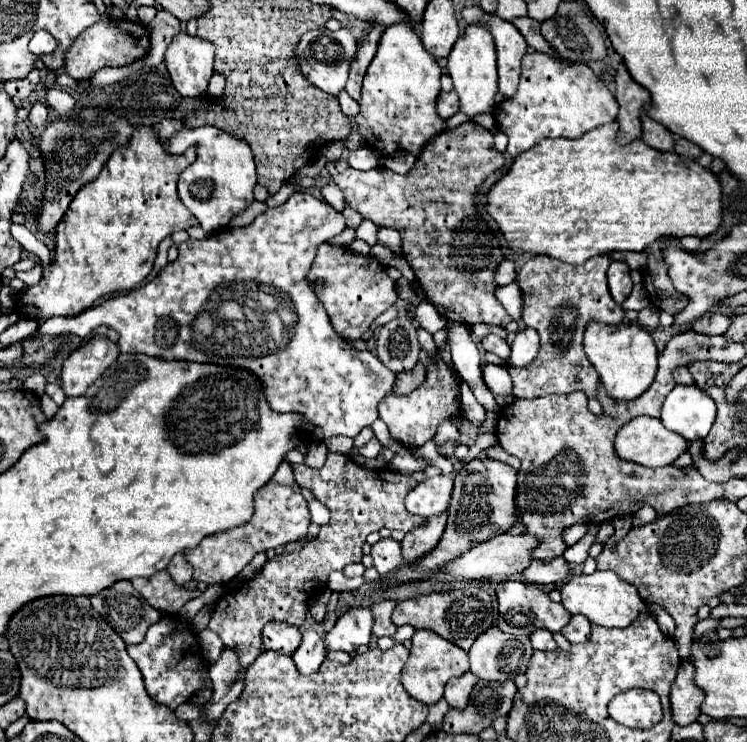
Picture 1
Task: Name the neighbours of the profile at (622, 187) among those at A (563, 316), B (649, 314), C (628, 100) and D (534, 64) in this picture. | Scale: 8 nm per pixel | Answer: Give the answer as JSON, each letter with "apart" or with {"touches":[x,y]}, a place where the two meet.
{"A":{"touches":[567,262]},"B":"apart","C":{"touches":[618,131]},"D":{"touches":[565,137]}}

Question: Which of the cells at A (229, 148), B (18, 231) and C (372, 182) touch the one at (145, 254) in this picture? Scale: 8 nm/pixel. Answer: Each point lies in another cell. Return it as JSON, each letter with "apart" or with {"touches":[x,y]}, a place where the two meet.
{"A":{"touches":[180,173]},"B":{"touches":[51,260]},"C":"apart"}

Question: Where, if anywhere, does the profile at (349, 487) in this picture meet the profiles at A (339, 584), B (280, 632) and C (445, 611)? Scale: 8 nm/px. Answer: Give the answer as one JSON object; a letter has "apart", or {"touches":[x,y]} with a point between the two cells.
{"A":{"touches":[329,575]},"B":{"touches":[269,622]},"C":"apart"}

